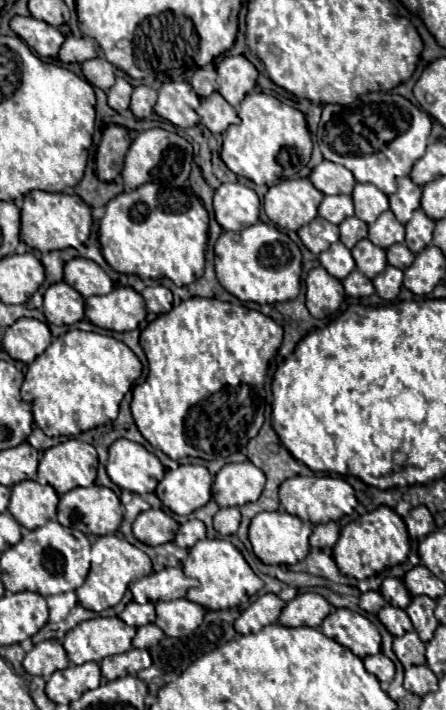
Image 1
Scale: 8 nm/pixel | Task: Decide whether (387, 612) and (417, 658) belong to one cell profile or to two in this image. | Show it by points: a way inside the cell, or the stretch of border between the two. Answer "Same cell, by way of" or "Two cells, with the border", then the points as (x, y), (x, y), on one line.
Two cells, with the border (394, 637), (401, 637), (402, 635), (404, 635), (404, 633), (409, 633), (410, 631), (414, 630)

